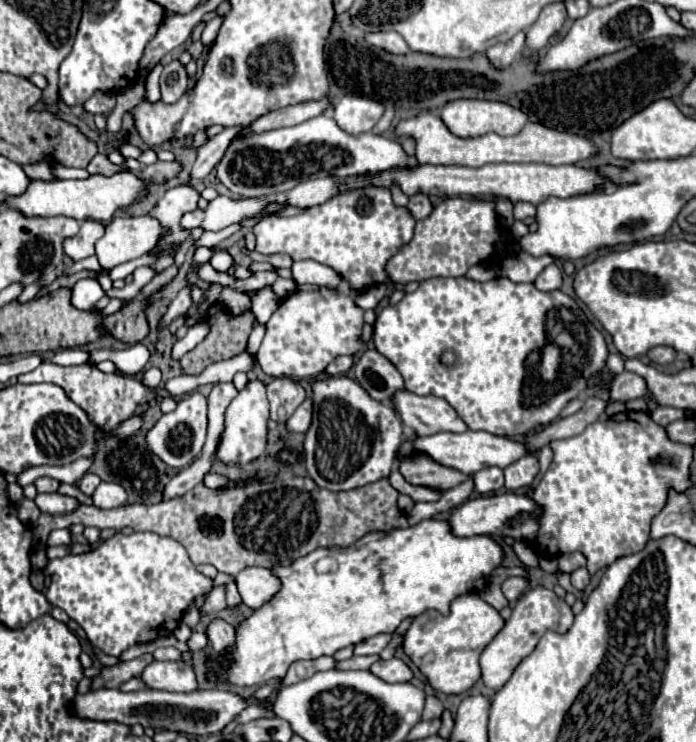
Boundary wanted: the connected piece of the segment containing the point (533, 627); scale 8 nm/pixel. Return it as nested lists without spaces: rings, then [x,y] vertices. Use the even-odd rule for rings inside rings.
[[[534,587],[528,589],[514,605],[512,617],[506,621],[504,629],[492,639],[492,643],[482,651],[480,655],[480,667],[482,667],[482,681],[488,689],[498,691],[512,675],[512,671],[518,667],[518,663],[528,657],[540,637],[546,631],[556,631],[556,633],[566,633],[574,623],[574,613],[566,605],[564,599],[558,599],[554,591],[546,587]]]

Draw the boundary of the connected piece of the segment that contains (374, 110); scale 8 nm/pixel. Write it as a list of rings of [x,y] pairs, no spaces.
[[[346,95],[336,103],[332,117],[336,119],[340,129],[348,131],[350,135],[360,135],[370,131],[382,117],[382,113],[382,103],[360,95]]]

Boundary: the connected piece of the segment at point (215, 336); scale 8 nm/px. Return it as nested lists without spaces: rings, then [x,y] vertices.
[[[214,303],[206,311],[206,317],[198,323],[208,323],[210,333],[204,339],[204,369],[210,363],[230,359],[246,349],[248,335],[256,323],[252,311],[244,311],[240,315],[230,315],[230,311]]]

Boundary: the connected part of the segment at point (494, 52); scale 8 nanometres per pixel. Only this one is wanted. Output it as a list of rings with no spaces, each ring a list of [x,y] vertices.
[[[516,33],[510,41],[496,43],[492,47],[488,47],[486,49],[486,57],[492,63],[492,67],[508,69],[514,63],[514,59],[524,51],[524,41],[526,41],[526,35],[524,33]]]

